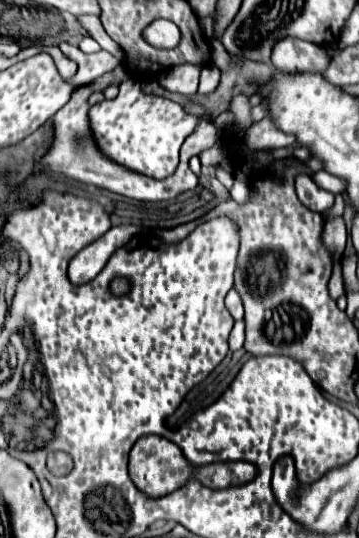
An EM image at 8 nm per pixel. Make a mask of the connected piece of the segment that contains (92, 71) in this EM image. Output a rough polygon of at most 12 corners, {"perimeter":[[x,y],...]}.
{"perimeter":[[59,47],[79,65],[70,84],[81,85],[119,65],[107,51],[87,55],[79,47]]}

